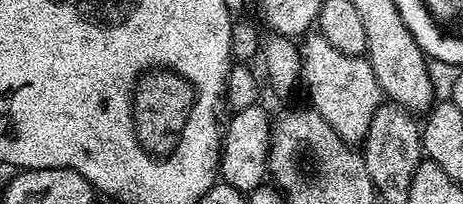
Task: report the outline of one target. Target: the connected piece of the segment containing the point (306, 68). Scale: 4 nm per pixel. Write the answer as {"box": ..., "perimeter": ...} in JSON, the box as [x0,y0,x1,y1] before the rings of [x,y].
{"box":[301,31,381,142],"perimeter":[[[318,31],[308,32],[302,38],[301,52],[302,80],[305,85],[307,81],[307,93],[311,96],[310,104],[344,141],[362,142],[369,131],[369,123],[373,123],[373,115],[379,110],[381,104],[381,90],[370,60],[363,55],[354,57],[341,52]]]}

